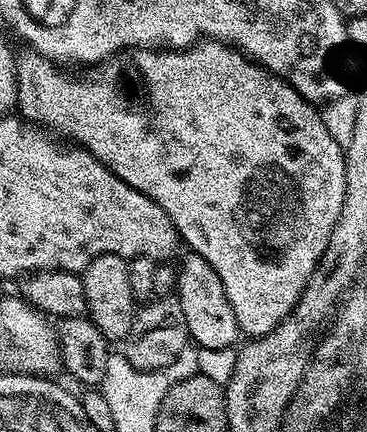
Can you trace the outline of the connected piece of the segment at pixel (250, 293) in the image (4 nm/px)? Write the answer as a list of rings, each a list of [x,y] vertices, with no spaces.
[[[203,39],[189,49],[177,51],[156,49],[123,51],[109,57],[107,61],[100,61],[97,65],[87,68],[83,72],[86,73],[83,77],[73,77],[70,74],[73,72],[60,71],[55,62],[47,57],[41,57],[39,53],[25,52],[19,52],[16,57],[17,112],[25,120],[73,143],[77,148],[86,149],[101,165],[108,167],[108,171],[112,171],[124,183],[128,183],[128,187],[148,195],[148,199],[155,201],[178,228],[178,236],[184,242],[185,248],[191,253],[198,253],[204,259],[208,259],[212,271],[220,275],[220,283],[228,295],[228,303],[232,303],[238,328],[247,338],[262,337],[268,331],[272,331],[272,327],[279,325],[293,311],[294,304],[300,299],[304,291],[304,283],[308,283],[324,247],[328,247],[328,235],[332,235],[332,227],[336,227],[340,219],[340,211],[344,207],[346,186],[344,146],[336,143],[328,127],[324,127],[324,119],[316,108],[315,102],[306,101],[284,78],[269,73],[257,61],[250,60],[239,49],[226,45],[223,41]]]

